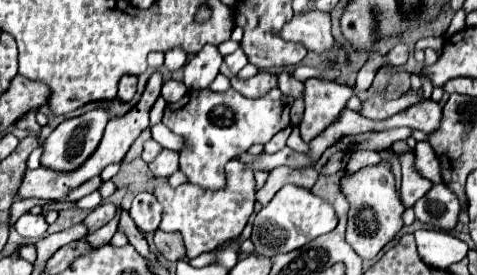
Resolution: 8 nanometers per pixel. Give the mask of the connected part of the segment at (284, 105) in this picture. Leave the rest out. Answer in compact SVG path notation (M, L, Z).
M207 89L187 93L179 105L167 105L163 123L177 135L189 141L189 149L181 153L179 169L189 177L191 183L205 189L219 189L225 183L223 165L235 155L245 153L255 143L269 143L271 137L291 125L289 111L293 97L283 95L279 89L271 89L263 97L247 99L235 89L223 93L211 93Z

